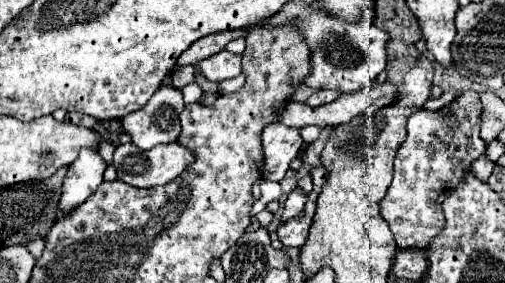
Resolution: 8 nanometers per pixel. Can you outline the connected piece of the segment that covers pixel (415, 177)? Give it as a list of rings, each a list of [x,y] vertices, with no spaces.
[[[476,92],[460,94],[446,110],[418,110],[408,118],[408,136],[398,148],[394,160],[394,180],[382,200],[382,216],[386,218],[398,248],[426,250],[426,244],[444,228],[442,202],[450,196],[472,162],[486,152],[486,142],[480,138],[480,96]]]

